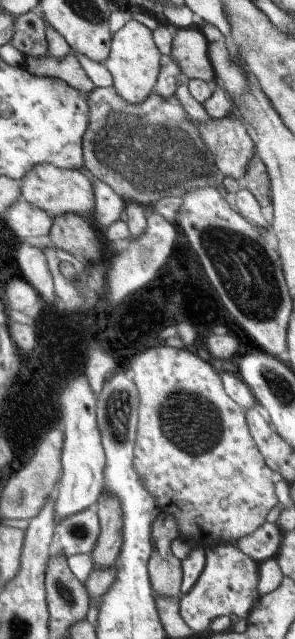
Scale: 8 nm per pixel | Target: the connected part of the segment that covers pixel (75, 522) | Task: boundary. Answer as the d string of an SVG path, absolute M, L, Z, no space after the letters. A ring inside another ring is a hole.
M96 508L69 516L56 524L56 545L72 554L89 554L97 548L101 536L101 522Z

